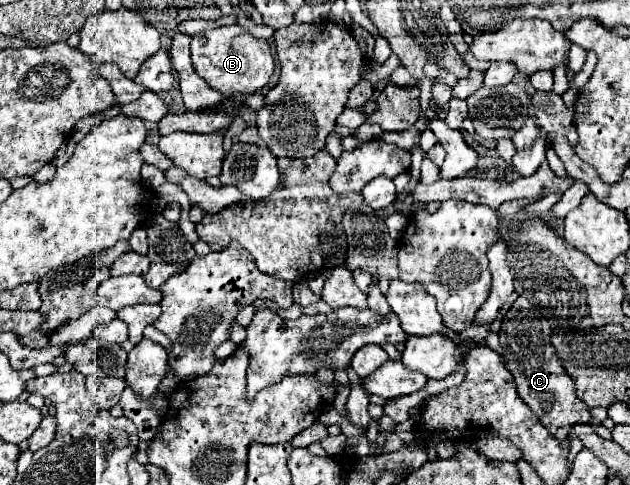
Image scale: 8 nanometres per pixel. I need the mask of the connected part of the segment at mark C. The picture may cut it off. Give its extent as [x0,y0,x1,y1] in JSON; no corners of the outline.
[499,295,591,437]

